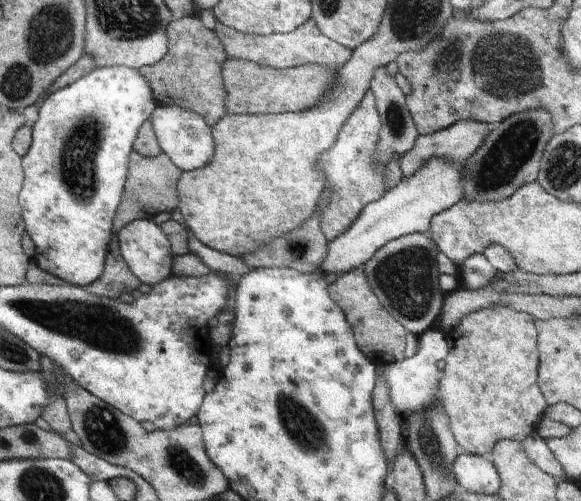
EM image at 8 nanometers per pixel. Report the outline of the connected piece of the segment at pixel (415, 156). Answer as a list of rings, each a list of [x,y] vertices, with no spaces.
[[[461,120],[431,135],[418,135],[414,146],[400,156],[403,177],[409,177],[429,158],[444,157],[462,164],[482,146],[491,125]]]

